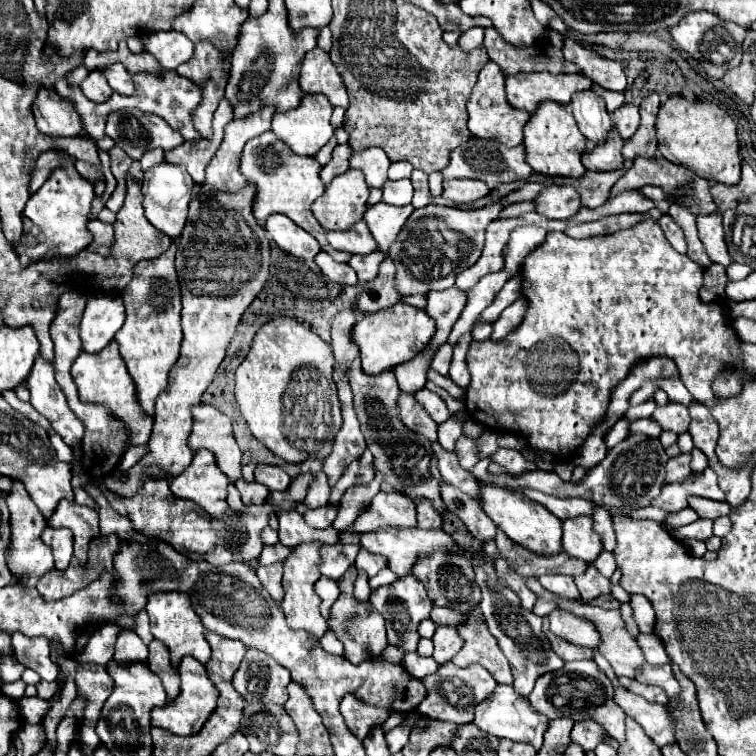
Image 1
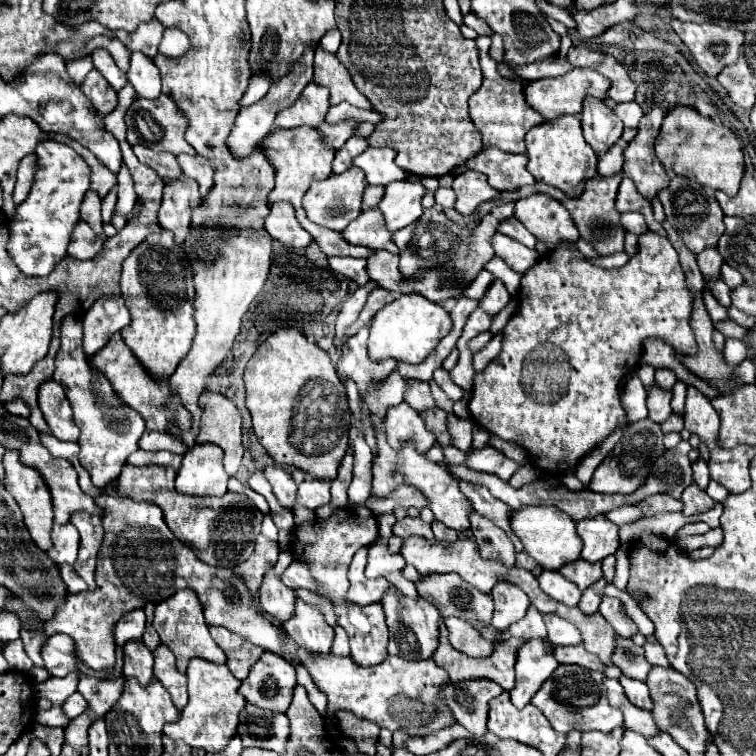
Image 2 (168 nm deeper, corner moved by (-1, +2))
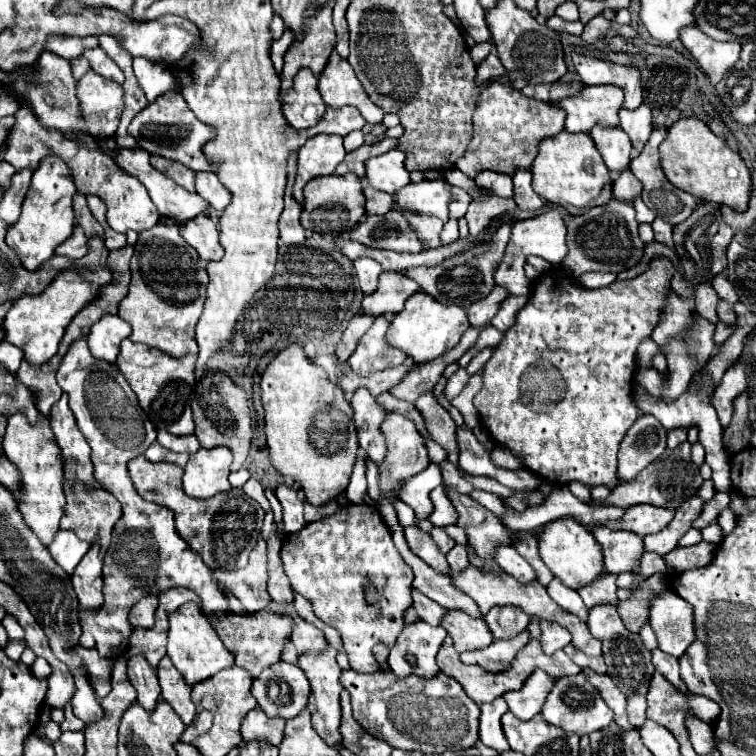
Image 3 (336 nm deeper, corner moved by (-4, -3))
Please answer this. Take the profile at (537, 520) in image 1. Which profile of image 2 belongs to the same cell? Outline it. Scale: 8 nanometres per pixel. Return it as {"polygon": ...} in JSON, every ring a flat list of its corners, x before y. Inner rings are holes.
{"polygon":[[538,506,538,508,522,508,512,514,512,530,522,540,524,550,544,568,544,570,560,570,564,564,580,558,582,540,576,532,576,522,566,516,566,512,558,508]]}

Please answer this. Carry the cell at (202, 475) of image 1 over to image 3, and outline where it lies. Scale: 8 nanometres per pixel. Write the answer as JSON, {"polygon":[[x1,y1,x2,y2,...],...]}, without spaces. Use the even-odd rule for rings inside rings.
{"polygon":[[225,447,199,449,189,457,183,475,183,491,195,499,209,499,217,493,229,491,227,481,231,453]]}

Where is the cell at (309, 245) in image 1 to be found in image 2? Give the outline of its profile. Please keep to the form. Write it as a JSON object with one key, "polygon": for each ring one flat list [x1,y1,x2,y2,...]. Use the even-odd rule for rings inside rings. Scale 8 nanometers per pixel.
{"polygon":[[274,202,266,218,268,234,292,248,306,248,312,242,312,236,298,224,294,216,294,206,290,202]]}

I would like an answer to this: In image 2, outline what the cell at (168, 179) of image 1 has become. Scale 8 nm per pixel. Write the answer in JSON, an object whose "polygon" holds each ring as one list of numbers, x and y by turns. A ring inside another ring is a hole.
{"polygon":[[182,176,182,180,174,180,174,182,166,184,162,206,158,212,160,226,164,230,174,232,174,236,176,236,174,240,178,244,182,244,190,234,192,210,200,204,202,204,202,196,200,196,198,184,194,184,194,180,186,180]]}

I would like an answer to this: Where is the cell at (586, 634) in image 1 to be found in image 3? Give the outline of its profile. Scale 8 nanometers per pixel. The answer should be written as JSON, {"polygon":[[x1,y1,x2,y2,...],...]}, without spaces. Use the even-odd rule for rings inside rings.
{"polygon":[[541,621,541,643,543,643,543,649,545,653,555,653,559,649,563,649,565,645,571,643,571,633,567,629,563,629,561,625,557,623,551,623,551,621]]}

